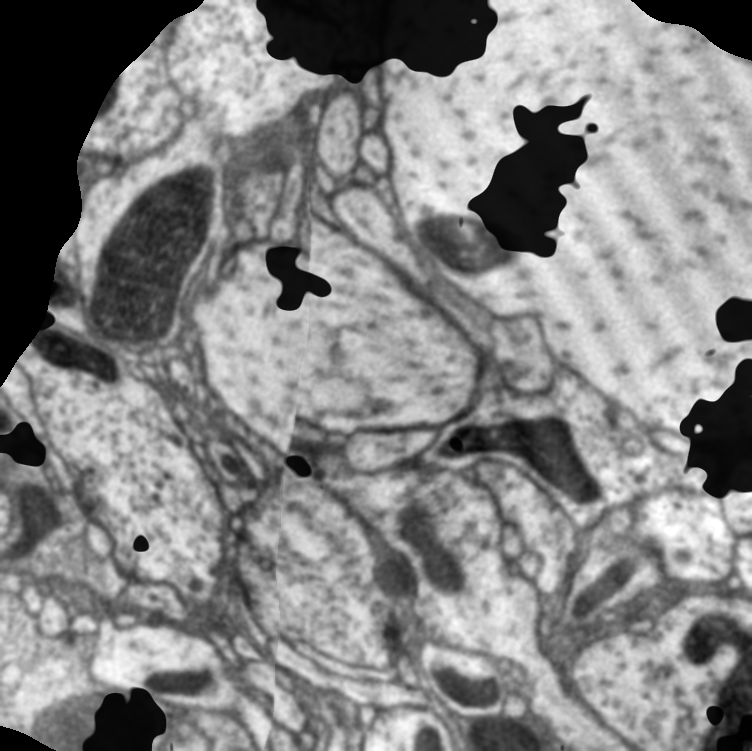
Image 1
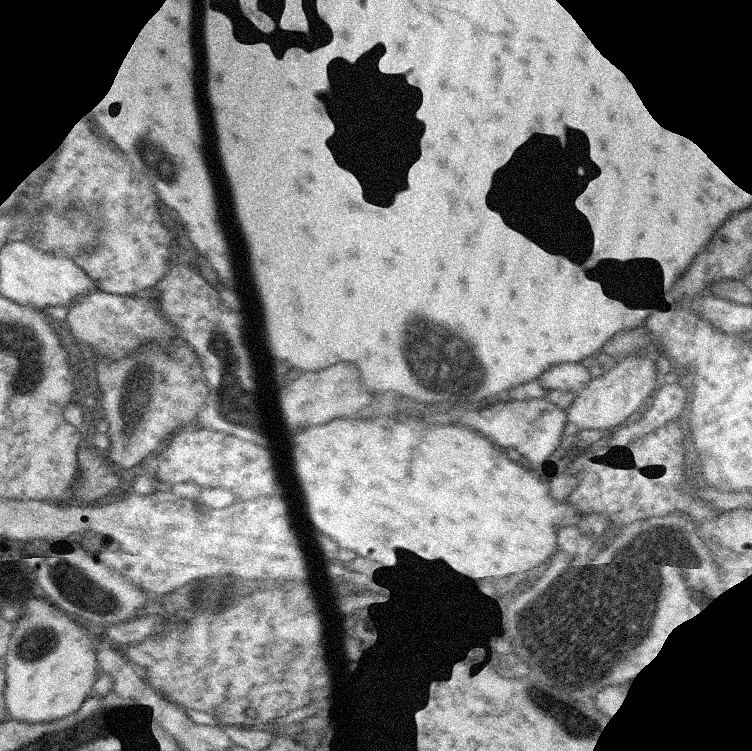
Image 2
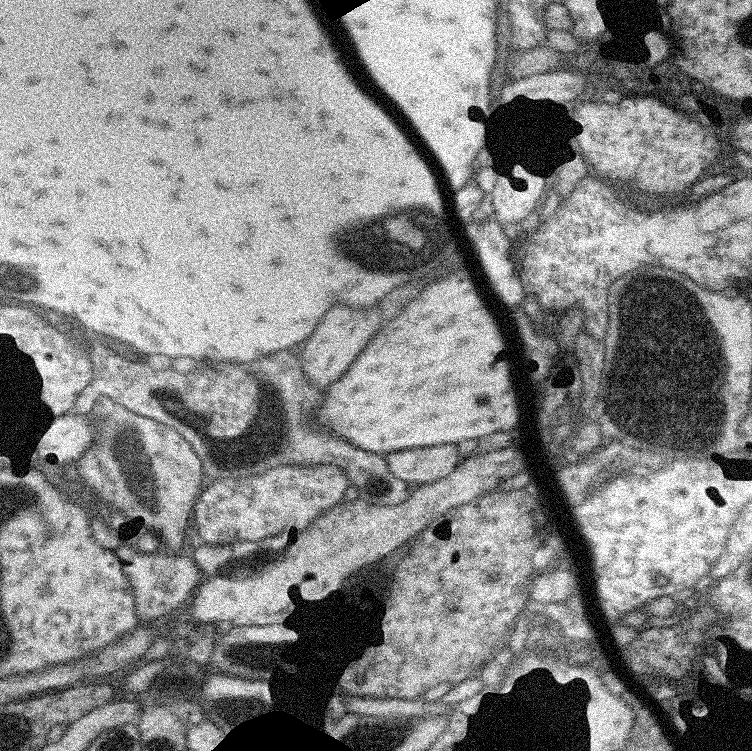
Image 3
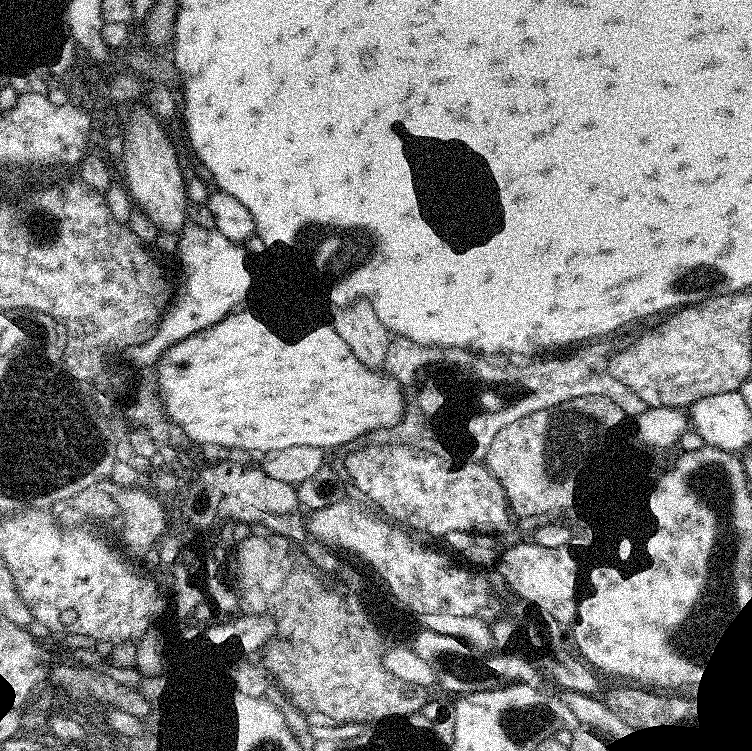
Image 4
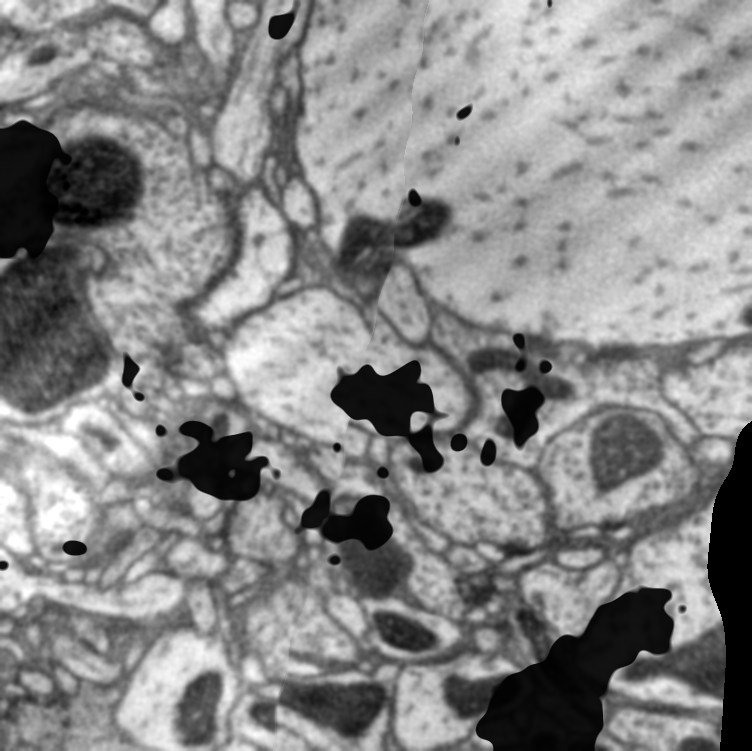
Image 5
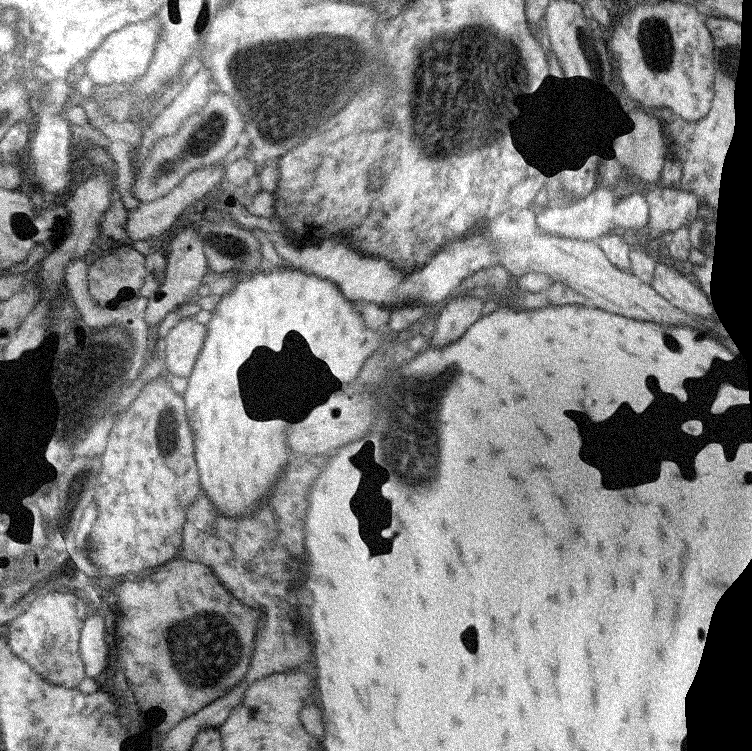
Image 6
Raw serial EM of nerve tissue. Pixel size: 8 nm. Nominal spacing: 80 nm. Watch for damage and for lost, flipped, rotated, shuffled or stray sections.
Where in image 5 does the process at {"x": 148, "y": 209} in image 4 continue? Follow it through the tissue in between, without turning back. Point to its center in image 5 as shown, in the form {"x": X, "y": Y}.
{"x": 241, "y": 140}

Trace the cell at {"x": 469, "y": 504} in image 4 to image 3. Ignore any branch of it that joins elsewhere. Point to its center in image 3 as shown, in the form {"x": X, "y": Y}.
{"x": 280, "y": 501}

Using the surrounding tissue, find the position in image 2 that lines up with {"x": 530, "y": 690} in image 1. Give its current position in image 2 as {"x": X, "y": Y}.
{"x": 75, "y": 531}

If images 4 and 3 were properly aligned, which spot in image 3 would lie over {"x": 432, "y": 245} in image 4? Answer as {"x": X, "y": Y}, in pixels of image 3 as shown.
{"x": 248, "y": 247}

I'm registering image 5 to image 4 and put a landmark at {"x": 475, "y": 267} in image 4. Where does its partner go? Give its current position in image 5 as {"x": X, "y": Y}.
{"x": 543, "y": 254}

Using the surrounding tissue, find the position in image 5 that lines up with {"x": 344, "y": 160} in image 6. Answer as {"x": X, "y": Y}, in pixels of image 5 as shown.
{"x": 124, "y": 300}

